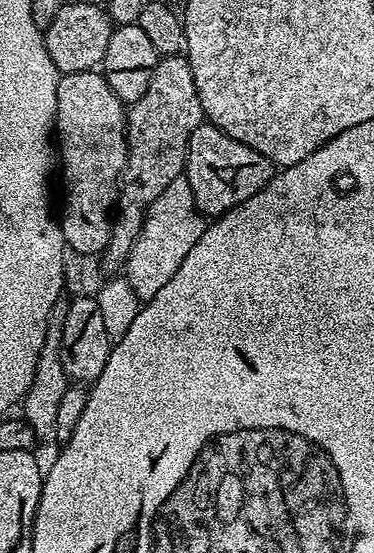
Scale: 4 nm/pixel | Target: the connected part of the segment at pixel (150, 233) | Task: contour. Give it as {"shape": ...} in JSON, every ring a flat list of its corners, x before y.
{"shape":[[183,176,171,180,171,184,167,184,167,188,163,188,163,193,156,198,155,204,147,208,143,228,131,248,129,257,125,259,123,277,131,284,131,292,135,292,138,302,144,304,151,301,159,293,159,288,163,288,163,284,167,284,167,280,171,280,171,276,179,272,179,264,187,260,187,252,195,248,199,236,203,236,206,225,206,215,202,214,201,209,195,204,195,192,191,192,191,184]]}

